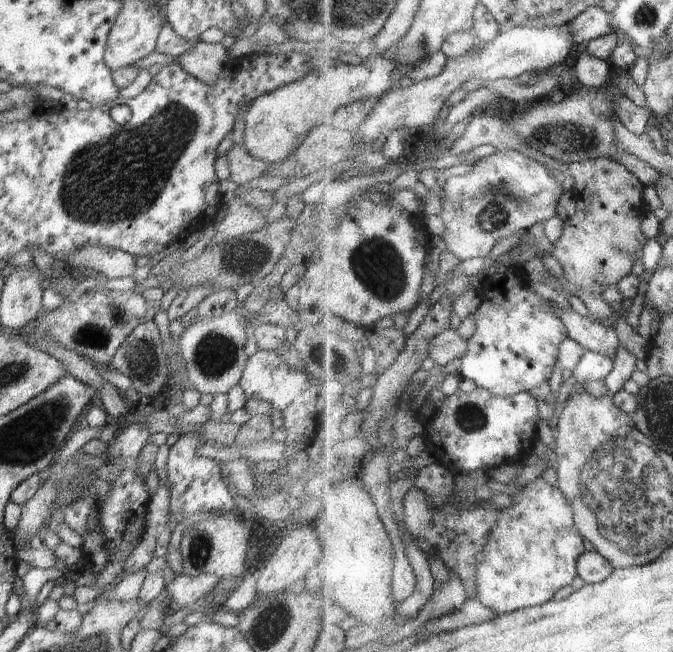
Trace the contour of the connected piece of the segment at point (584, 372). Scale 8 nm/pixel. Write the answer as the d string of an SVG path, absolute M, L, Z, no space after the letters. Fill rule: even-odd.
M588 351L574 370L572 378L575 379L575 385L570 392L564 394L567 401L570 398L576 400L576 397L589 392L590 385L594 382L605 380L615 368L614 355L604 355L593 351Z

